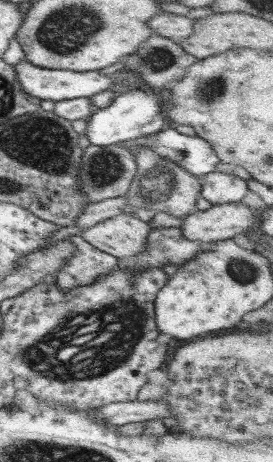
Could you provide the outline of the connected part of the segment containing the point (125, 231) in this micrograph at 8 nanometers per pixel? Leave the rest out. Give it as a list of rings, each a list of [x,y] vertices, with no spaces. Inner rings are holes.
[[[113,214],[110,219],[99,221],[92,227],[80,232],[83,242],[89,243],[95,249],[112,255],[115,258],[129,257],[139,252],[145,251],[146,236],[151,231],[150,227],[143,221],[131,216],[130,214]]]

